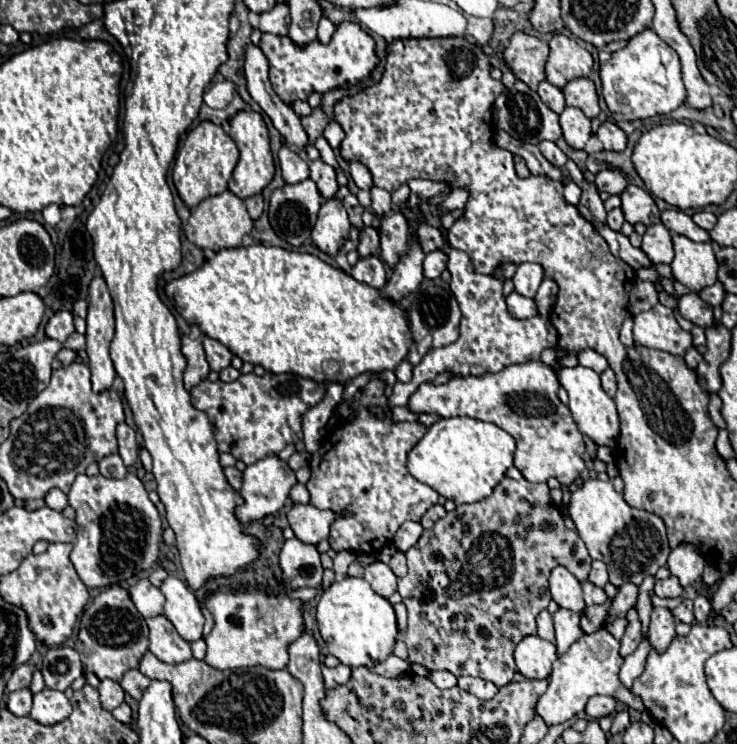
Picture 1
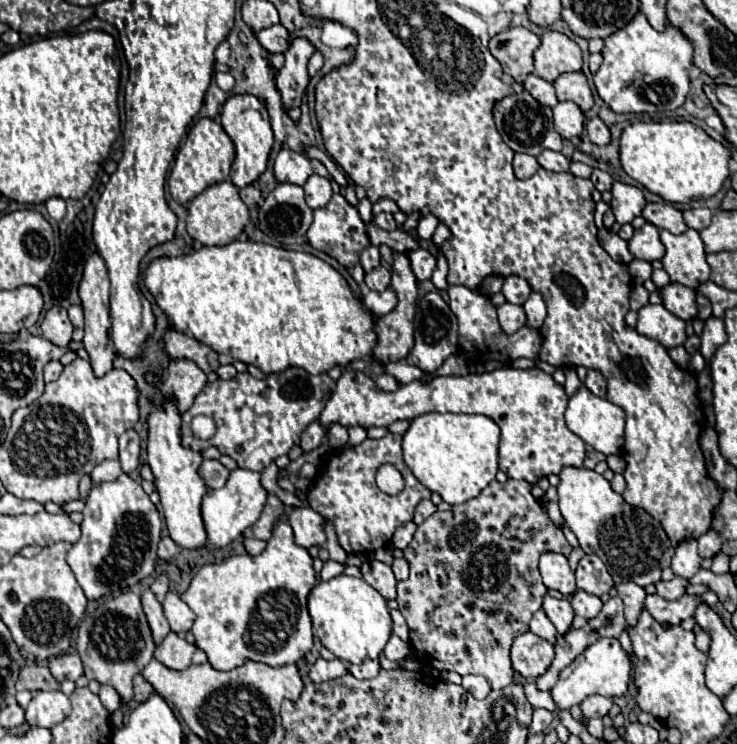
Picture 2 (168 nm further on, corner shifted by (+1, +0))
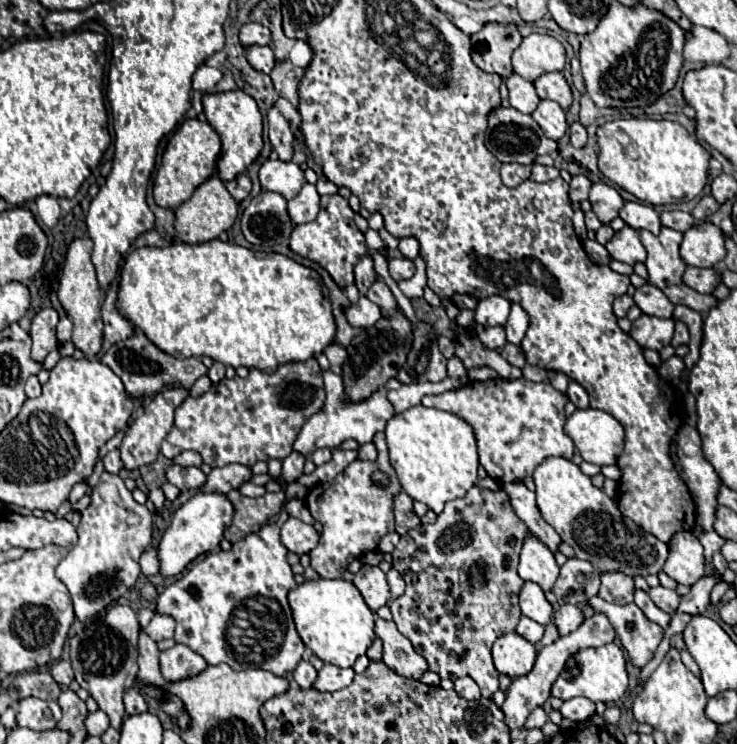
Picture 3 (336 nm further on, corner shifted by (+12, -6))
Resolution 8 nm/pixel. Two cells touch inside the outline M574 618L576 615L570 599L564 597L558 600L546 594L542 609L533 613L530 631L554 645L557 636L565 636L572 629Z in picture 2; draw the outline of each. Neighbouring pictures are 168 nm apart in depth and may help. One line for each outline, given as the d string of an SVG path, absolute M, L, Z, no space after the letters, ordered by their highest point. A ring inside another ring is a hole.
M546 594L542 610L547 614L553 626L555 626L558 637L565 636L572 629L571 623L573 623L576 615L572 604L570 604L570 599L564 597L558 600Z
M542 609L533 613L530 621L530 631L539 636L539 638L548 640L553 645L556 644L557 632L555 626L553 626L551 620Z

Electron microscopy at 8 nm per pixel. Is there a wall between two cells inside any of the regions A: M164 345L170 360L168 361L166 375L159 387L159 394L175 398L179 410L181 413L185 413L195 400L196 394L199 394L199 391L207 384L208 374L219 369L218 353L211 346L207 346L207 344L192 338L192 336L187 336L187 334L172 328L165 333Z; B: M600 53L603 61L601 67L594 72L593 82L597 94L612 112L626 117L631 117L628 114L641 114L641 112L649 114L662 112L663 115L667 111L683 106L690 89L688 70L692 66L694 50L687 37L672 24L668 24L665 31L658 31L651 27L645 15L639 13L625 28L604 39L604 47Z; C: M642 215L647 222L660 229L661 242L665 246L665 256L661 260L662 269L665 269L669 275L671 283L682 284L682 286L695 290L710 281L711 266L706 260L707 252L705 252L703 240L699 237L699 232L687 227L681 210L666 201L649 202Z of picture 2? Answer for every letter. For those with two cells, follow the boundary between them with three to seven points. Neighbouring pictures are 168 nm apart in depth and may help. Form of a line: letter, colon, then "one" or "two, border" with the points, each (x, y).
A: two, border (170, 359), (178, 357), (191, 359), (207, 375)
B: one
C: two, border (660, 229), (667, 229), (675, 234), (688, 229)

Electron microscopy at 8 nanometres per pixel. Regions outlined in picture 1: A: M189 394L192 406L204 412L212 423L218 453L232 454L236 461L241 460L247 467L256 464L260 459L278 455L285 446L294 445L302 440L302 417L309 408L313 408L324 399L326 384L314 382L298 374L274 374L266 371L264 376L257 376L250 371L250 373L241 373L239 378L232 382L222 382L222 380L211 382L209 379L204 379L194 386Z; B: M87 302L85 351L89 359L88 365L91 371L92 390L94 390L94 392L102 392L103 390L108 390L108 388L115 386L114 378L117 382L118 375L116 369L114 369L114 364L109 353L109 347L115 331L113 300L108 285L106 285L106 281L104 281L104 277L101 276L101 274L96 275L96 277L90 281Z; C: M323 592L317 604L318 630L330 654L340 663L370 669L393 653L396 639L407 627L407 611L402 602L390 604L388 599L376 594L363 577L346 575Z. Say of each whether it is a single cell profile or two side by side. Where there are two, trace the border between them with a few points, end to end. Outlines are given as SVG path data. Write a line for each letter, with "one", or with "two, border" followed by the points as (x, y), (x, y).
A: one
B: one
C: two, border (393, 605), (397, 629), (400, 633)

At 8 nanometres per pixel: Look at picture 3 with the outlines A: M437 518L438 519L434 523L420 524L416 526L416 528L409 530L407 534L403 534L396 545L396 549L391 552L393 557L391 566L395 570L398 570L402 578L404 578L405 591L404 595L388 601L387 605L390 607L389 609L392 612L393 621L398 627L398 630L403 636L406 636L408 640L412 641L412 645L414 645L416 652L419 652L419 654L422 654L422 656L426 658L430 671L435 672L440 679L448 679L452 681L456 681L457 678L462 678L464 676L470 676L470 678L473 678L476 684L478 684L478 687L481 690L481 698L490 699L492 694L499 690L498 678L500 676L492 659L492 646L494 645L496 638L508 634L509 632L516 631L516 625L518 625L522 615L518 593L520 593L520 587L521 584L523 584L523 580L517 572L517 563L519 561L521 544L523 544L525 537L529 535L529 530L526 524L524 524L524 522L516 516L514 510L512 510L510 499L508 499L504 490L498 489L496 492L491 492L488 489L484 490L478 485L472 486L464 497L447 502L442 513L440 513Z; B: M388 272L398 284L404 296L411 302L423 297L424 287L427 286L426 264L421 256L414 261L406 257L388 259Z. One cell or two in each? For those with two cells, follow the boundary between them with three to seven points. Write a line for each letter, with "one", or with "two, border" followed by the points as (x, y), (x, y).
A: one
B: two, border (413, 261), (415, 268), (413, 274), (397, 283)

